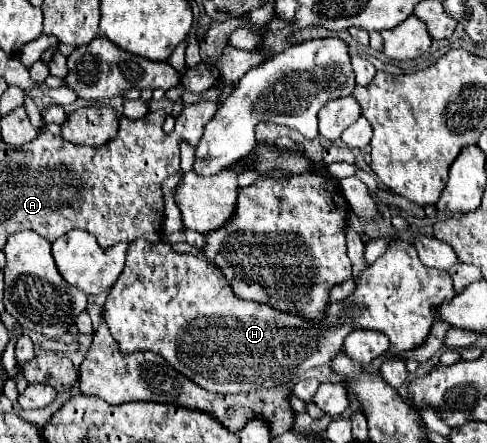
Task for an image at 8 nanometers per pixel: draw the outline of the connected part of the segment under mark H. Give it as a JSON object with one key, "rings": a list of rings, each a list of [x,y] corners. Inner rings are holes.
{"rings":[[[397,237],[391,239],[391,245],[383,257],[359,273],[355,279],[355,293],[351,293],[351,297],[329,303],[321,319],[307,321],[305,317],[271,309],[271,305],[259,305],[257,301],[235,297],[229,281],[215,265],[211,265],[211,261],[189,253],[175,253],[171,245],[163,241],[151,243],[135,239],[127,249],[123,273],[109,289],[109,297],[105,301],[105,319],[121,353],[153,351],[211,393],[249,393],[259,387],[293,385],[293,381],[299,379],[307,369],[329,363],[331,357],[341,351],[343,339],[355,329],[385,333],[391,341],[393,353],[415,349],[425,341],[435,321],[435,305],[447,301],[451,295],[455,295],[455,291],[449,273],[427,269],[419,261],[415,247]]]}

